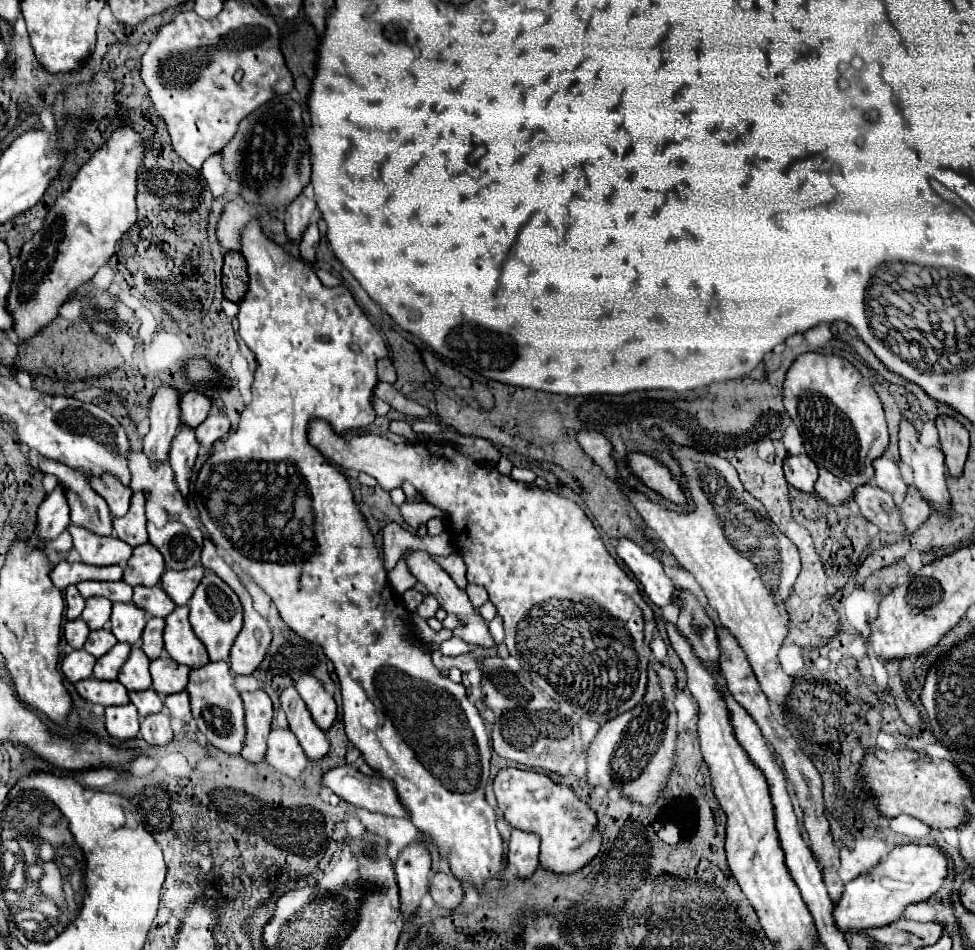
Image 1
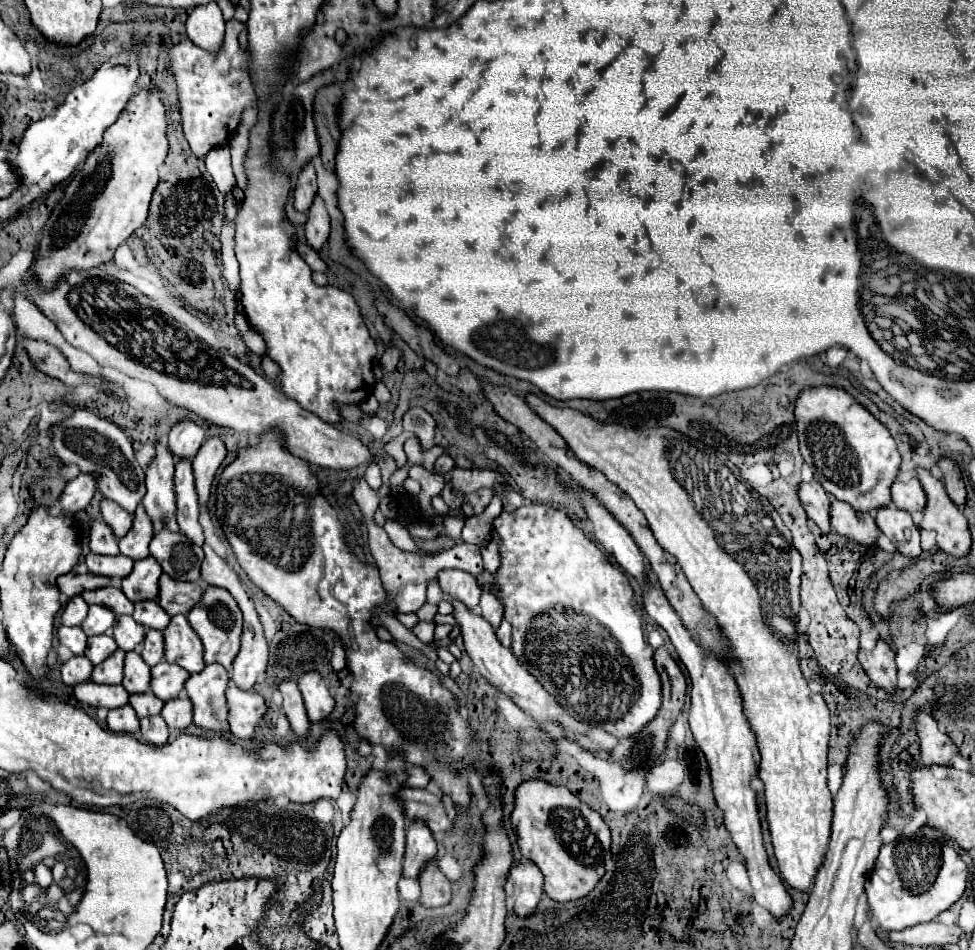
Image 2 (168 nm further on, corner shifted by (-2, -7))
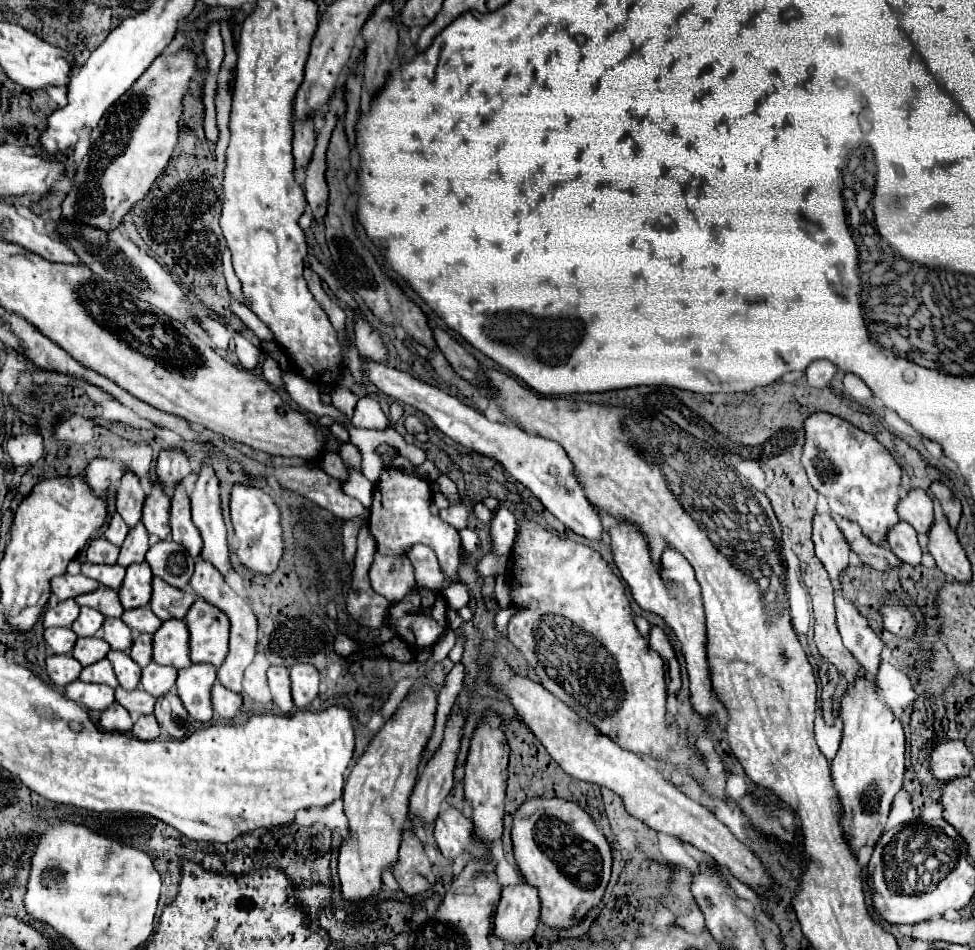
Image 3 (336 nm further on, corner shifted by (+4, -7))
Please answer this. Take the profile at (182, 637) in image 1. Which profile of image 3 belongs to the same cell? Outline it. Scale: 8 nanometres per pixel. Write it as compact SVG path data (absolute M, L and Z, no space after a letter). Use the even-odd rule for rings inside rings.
M167 620L153 634L153 660L175 668L193 664L187 650L187 626L183 620Z

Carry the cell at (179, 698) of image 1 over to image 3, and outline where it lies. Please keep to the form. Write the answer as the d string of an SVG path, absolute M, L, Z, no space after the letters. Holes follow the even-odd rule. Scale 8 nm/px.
M167 692L163 698L157 698L155 718L163 734L169 738L183 738L189 732L189 714L175 692Z

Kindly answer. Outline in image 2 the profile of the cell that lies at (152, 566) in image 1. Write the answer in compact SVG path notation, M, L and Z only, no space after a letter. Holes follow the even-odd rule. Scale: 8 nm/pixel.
M149 556L135 562L133 572L121 580L121 588L131 602L155 600L159 594L159 576L163 574L159 562Z

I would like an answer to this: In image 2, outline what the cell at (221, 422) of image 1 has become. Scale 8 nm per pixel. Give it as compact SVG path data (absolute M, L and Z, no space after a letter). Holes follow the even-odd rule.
M209 438L203 442L197 458L193 458L193 474L195 474L195 490L199 494L199 504L203 510L209 510L211 484L217 474L217 468L225 460L225 444L221 438Z

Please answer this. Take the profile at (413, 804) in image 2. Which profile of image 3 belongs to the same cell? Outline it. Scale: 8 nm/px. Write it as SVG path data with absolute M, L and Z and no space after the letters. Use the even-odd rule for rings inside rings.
M445 808L439 812L439 818L435 822L435 842L445 858L455 860L463 850L467 850L475 858L483 858L487 852L487 846L481 842L475 842L471 838L471 820L465 818L457 808Z

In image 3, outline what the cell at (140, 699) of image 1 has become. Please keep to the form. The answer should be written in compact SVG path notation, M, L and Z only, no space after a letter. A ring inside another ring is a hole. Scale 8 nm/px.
M121 686L115 688L115 700L127 708L127 712L137 718L141 714L153 714L155 698L145 690L123 690Z

